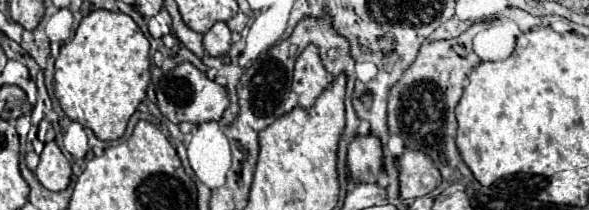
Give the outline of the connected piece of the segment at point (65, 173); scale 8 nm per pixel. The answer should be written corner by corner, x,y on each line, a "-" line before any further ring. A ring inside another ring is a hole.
48,142
40,154
40,164
36,168
36,178
46,190
60,192
70,184
70,162
62,154
62,150
56,146
56,142

